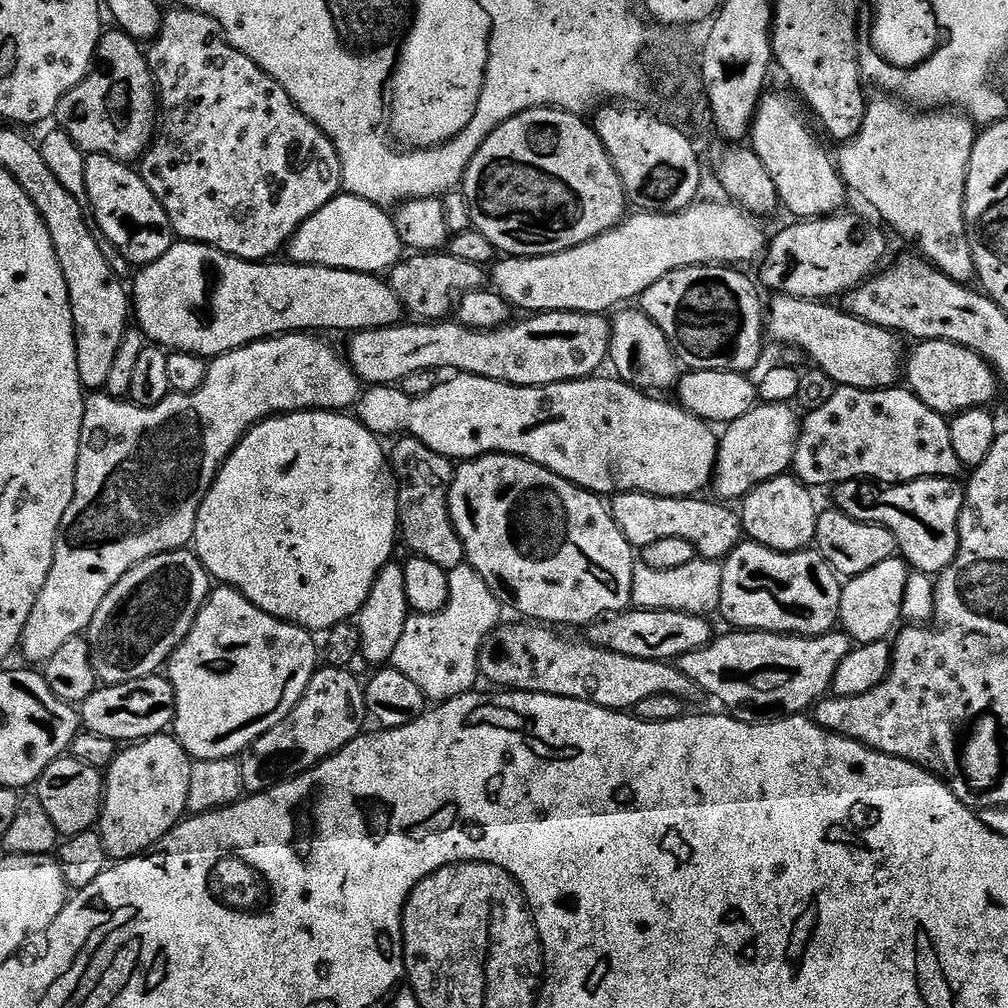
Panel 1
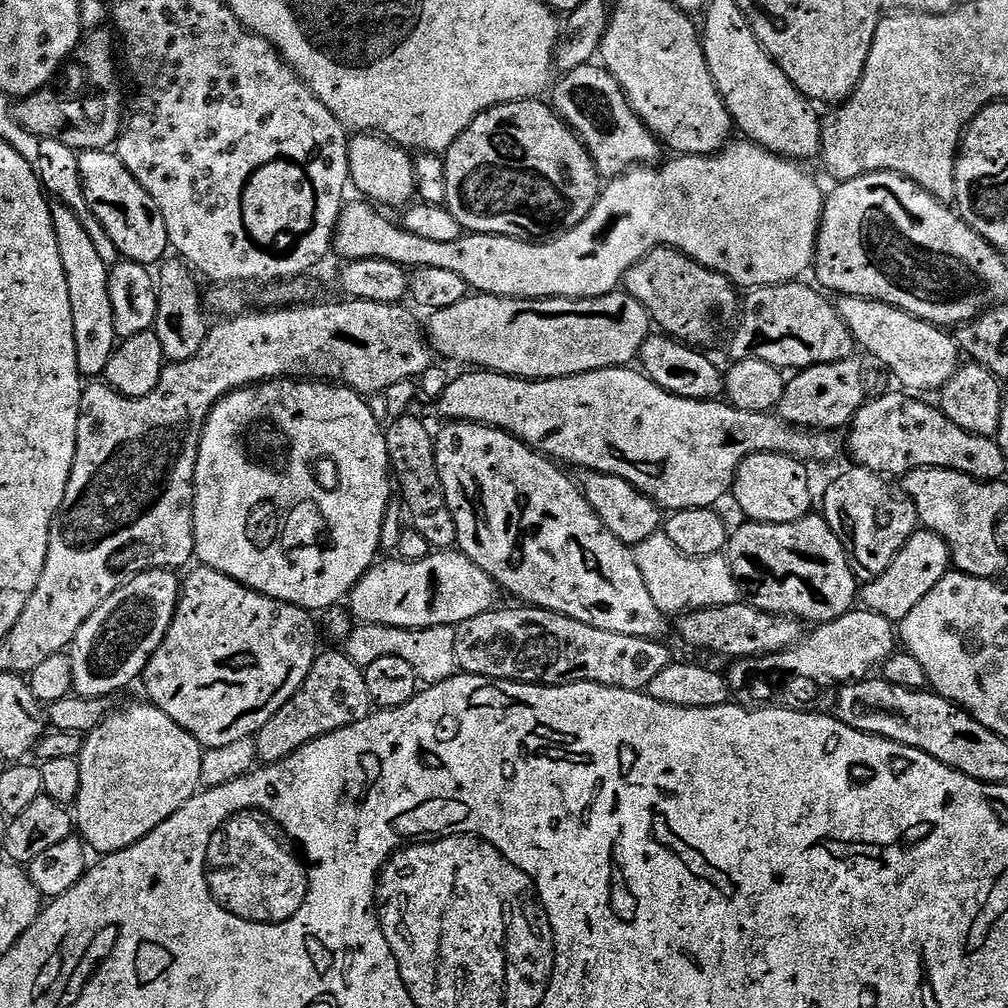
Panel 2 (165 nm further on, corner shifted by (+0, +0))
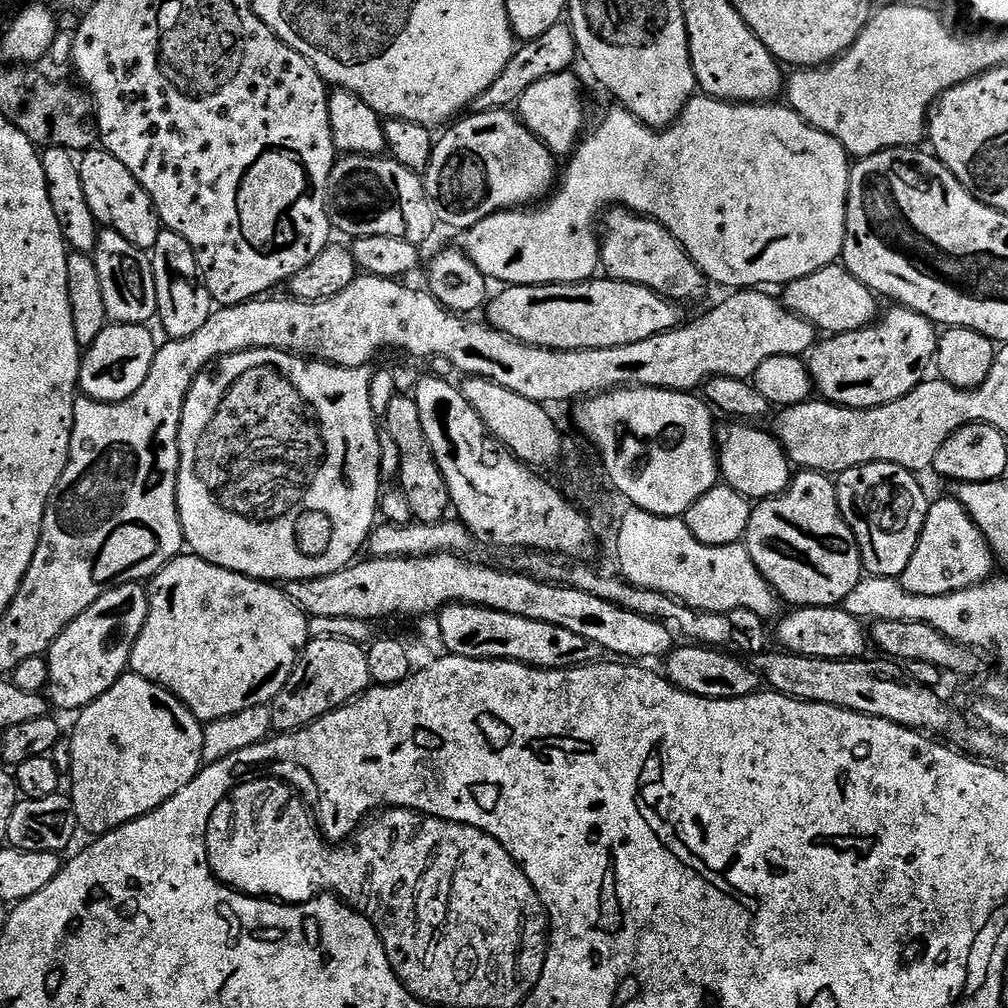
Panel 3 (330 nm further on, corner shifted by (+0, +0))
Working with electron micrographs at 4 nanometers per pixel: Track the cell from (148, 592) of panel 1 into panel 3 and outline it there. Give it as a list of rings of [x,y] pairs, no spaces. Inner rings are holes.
[[[143,583],[118,586],[102,594],[94,606],[78,614],[78,618],[62,630],[46,653],[50,670],[46,696],[55,707],[57,704],[73,710],[85,708],[106,694],[106,690],[129,671],[134,642],[138,642],[148,618],[148,593]]]

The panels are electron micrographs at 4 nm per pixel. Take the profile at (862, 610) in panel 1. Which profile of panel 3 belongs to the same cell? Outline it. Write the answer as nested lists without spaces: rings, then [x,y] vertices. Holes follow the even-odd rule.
[[[933,499],[928,505],[926,522],[914,558],[898,578],[910,594],[950,594],[980,584],[993,575],[994,557],[984,535],[970,518],[970,514],[956,499]]]

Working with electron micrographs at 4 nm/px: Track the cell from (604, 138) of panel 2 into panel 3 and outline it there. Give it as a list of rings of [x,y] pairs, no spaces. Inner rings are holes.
[[[569,70],[534,82],[534,86],[530,86],[530,90],[526,90],[526,94],[522,94],[522,98],[518,101],[520,121],[557,158],[571,156],[586,132],[586,127],[584,128],[584,92],[580,89],[580,80],[574,73],[575,71]]]

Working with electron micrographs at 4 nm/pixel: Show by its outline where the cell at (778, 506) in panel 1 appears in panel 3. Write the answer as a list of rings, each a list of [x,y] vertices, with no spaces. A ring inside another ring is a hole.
[[[724,422],[719,425],[716,434],[718,463],[723,483],[729,488],[738,490],[749,502],[769,500],[780,496],[792,483],[793,465],[788,453],[780,445],[771,431],[763,432],[752,422]]]

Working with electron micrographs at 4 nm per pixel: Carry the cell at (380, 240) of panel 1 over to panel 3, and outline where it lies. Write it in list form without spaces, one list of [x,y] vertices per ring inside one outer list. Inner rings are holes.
[[[697,94],[692,97],[692,101],[687,104],[682,110],[680,119],[675,120],[673,124],[668,125],[666,128],[659,130],[654,128],[647,128],[634,113],[628,111],[623,106],[615,106],[604,116],[604,121],[597,126],[596,129],[589,131],[587,135],[581,139],[577,144],[575,152],[571,156],[567,157],[565,166],[562,168],[562,175],[558,180],[558,187],[553,191],[552,195],[548,197],[547,201],[541,203],[539,206],[528,206],[523,210],[509,210],[507,212],[495,212],[490,218],[482,218],[482,222],[478,222],[472,228],[463,229],[459,233],[460,241],[458,241],[458,247],[461,252],[466,253],[470,258],[470,262],[474,262],[474,266],[478,266],[478,270],[482,270],[482,274],[489,281],[495,282],[495,280],[501,280],[499,283],[504,286],[511,286],[514,284],[577,284],[583,280],[591,280],[597,275],[600,268],[600,241],[601,237],[598,235],[598,221],[601,219],[602,213],[613,207],[619,206],[622,208],[628,208],[632,212],[635,212],[637,216],[649,216],[651,220],[656,220],[662,226],[666,226],[666,230],[670,230],[670,234],[674,234],[674,238],[678,238],[680,245],[690,254],[692,259],[700,269],[704,271],[705,277],[709,281],[712,280],[716,284],[721,284],[722,287],[728,288],[724,290],[756,290],[761,286],[768,286],[764,284],[777,284],[777,286],[783,286],[794,282],[798,278],[806,278],[806,274],[814,274],[814,270],[822,270],[826,266],[837,263],[844,255],[844,239],[846,238],[846,206],[848,205],[848,183],[850,182],[850,174],[852,169],[850,167],[850,157],[848,152],[841,146],[836,139],[830,134],[826,134],[822,130],[818,130],[814,126],[810,126],[807,122],[801,118],[793,108],[784,102],[757,102],[754,104],[738,104],[735,102],[729,102],[727,100],[716,100],[713,96],[706,96],[703,94]]]

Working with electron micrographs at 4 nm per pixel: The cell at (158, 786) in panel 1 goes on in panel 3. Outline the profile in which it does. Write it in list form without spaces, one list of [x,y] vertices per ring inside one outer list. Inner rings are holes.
[[[135,674],[120,677],[106,694],[79,709],[76,729],[72,732],[72,789],[70,795],[76,817],[83,831],[99,838],[124,824],[134,822],[160,808],[178,790],[199,774],[204,759],[204,724],[170,690]]]

